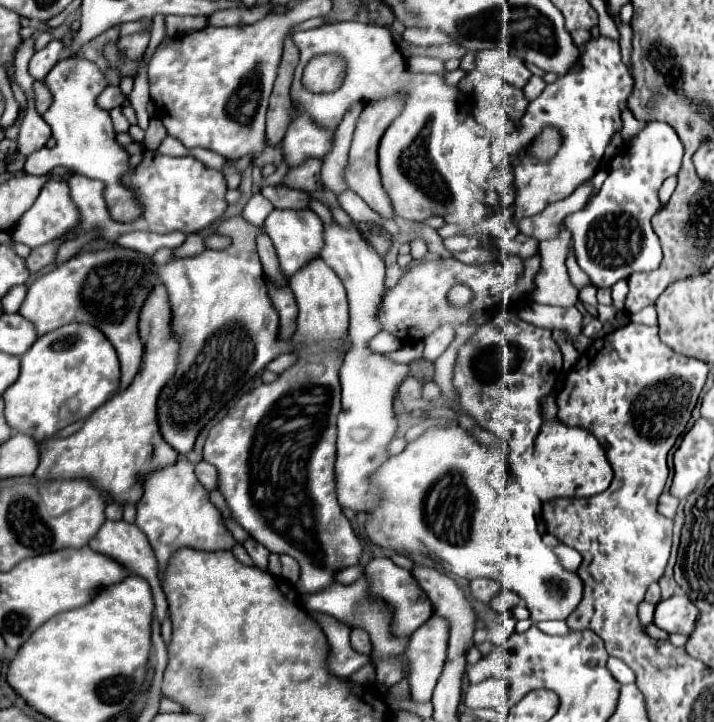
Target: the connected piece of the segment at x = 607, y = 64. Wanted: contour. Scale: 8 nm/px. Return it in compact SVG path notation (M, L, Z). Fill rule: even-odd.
M600 36L596 40L592 38L584 50L582 72L574 74L572 78L562 78L554 84L548 84L544 92L532 100L536 106L530 102L526 114L520 120L510 120L510 126L502 128L502 138L506 138L506 152L514 164L516 204L512 210L516 216L534 216L548 204L568 198L580 184L596 174L612 134L622 128L620 108L626 104L634 82L622 62L620 46ZM548 124L554 124L562 130L564 146L560 152L546 162L520 158L520 150L532 144L540 130Z

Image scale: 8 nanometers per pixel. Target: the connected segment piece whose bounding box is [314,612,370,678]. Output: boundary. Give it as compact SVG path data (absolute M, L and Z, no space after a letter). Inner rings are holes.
M314 612L314 616L318 616L320 624L324 626L324 634L326 634L328 644L330 644L328 670L334 676L338 676L338 678L350 676L358 668L362 668L366 662L370 662L370 656L364 656L364 654L358 654L358 652L352 650L352 646L350 646L350 630L348 628L338 624L338 620L330 618L328 614Z

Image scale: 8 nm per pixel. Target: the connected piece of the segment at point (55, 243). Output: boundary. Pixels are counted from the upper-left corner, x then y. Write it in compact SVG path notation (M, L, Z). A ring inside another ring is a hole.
M56 238L56 240L52 240L52 242L48 242L48 244L38 246L36 250L32 250L32 254L26 258L26 268L28 268L28 272L38 272L38 270L44 268L46 264L50 264L50 262L54 260L54 256L56 256L58 246L60 246L62 242L64 242L64 240Z

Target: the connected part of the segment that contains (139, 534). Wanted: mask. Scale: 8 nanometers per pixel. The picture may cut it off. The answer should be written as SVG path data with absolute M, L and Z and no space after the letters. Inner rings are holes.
M106 520L102 524L102 528L98 530L98 534L90 540L88 544L94 552L100 552L100 554L106 554L110 558L114 558L116 562L120 562L122 566L126 566L132 574L136 576L142 576L150 582L152 586L152 594L154 594L154 615L156 615L160 624L163 623L168 611L167 601L164 600L164 594L162 594L162 588L158 584L158 560L150 548L150 542L146 540L144 532L136 526L136 524L128 524L126 520Z

